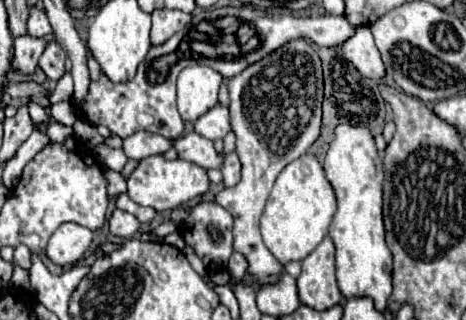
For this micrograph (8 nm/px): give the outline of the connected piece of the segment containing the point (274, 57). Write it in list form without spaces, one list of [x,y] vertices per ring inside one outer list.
[[[305,38],[289,40],[237,76],[229,78],[227,88],[231,98],[231,130],[237,136],[235,152],[241,160],[241,180],[233,188],[221,190],[215,196],[215,202],[235,220],[233,250],[245,256],[247,274],[253,276],[259,286],[267,286],[279,280],[283,264],[265,248],[259,234],[259,218],[281,168],[307,152],[307,148],[319,138],[323,100],[321,60]]]

